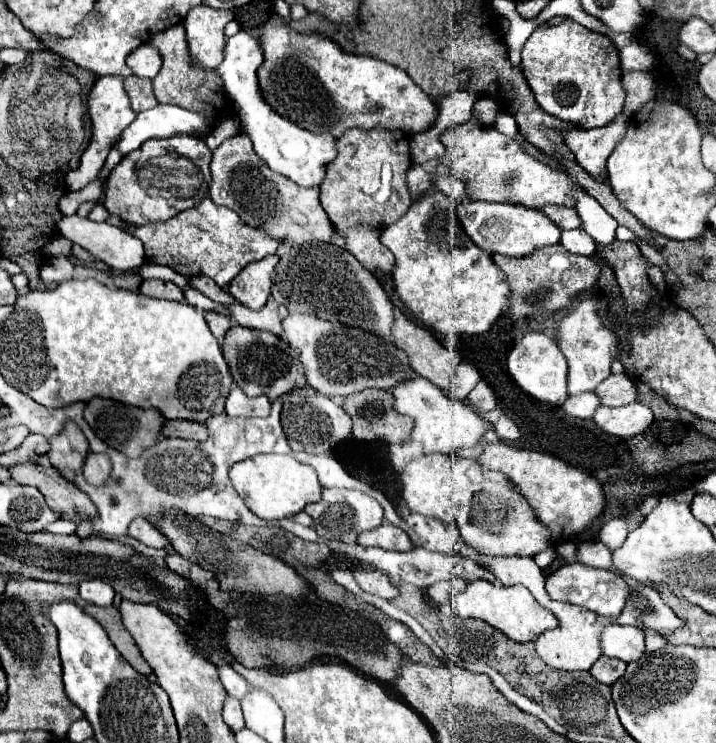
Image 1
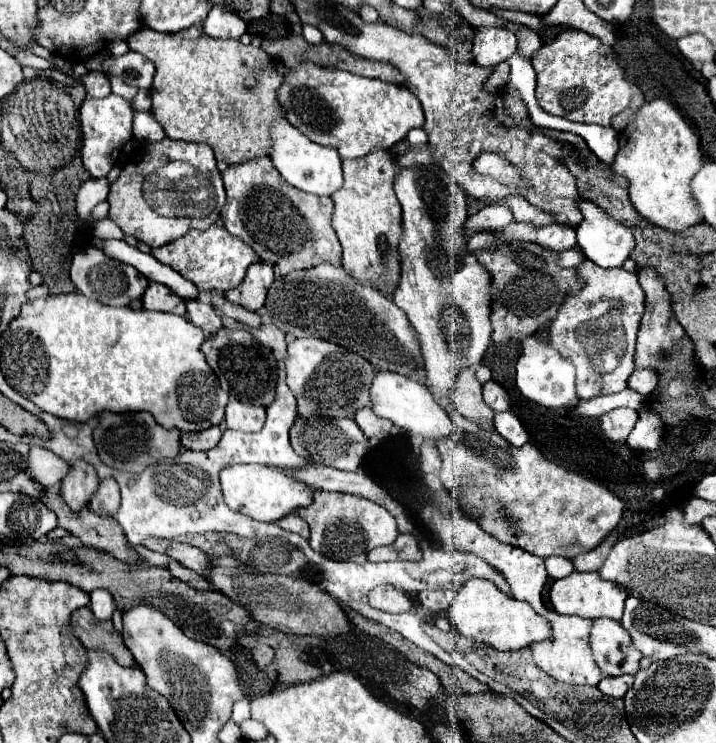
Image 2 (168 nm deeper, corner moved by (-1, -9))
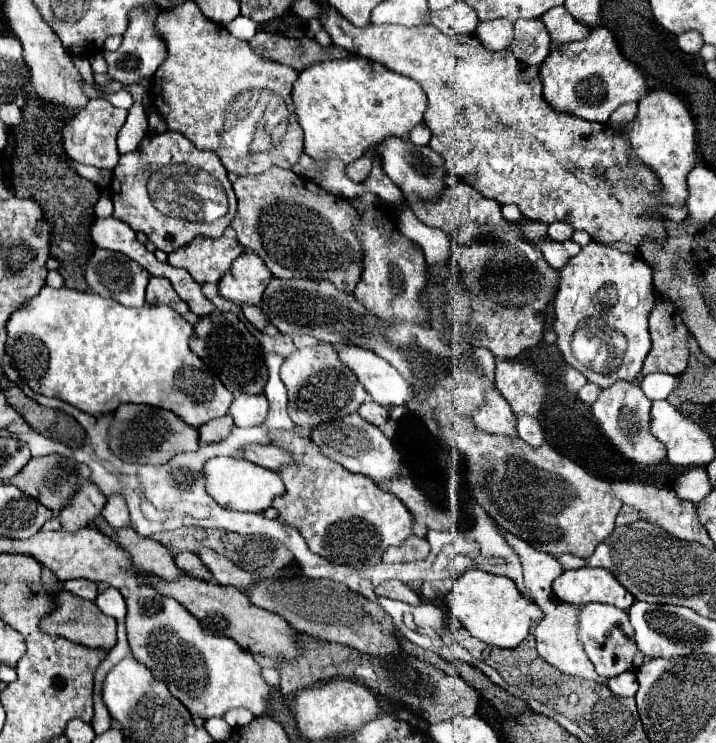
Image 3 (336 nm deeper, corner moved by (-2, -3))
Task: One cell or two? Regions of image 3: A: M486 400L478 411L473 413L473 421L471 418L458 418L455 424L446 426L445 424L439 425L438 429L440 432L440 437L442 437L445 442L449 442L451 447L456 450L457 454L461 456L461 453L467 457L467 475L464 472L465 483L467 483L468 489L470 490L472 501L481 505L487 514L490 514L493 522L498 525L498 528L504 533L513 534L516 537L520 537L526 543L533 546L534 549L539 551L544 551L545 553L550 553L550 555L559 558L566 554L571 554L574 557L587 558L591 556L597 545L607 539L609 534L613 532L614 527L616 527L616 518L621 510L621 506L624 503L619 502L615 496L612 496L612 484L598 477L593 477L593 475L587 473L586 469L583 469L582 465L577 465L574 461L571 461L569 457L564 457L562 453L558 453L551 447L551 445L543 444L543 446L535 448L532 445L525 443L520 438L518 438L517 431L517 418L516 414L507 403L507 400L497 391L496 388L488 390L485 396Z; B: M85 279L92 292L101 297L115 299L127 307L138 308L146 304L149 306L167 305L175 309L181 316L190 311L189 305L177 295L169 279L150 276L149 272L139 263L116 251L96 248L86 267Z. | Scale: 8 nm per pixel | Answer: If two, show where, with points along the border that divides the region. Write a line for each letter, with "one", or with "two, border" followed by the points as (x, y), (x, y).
A: two, border (473, 421), (480, 430), (485, 432), (505, 434), (517, 438)
B: two, border (150, 276), (145, 288), (146, 303)

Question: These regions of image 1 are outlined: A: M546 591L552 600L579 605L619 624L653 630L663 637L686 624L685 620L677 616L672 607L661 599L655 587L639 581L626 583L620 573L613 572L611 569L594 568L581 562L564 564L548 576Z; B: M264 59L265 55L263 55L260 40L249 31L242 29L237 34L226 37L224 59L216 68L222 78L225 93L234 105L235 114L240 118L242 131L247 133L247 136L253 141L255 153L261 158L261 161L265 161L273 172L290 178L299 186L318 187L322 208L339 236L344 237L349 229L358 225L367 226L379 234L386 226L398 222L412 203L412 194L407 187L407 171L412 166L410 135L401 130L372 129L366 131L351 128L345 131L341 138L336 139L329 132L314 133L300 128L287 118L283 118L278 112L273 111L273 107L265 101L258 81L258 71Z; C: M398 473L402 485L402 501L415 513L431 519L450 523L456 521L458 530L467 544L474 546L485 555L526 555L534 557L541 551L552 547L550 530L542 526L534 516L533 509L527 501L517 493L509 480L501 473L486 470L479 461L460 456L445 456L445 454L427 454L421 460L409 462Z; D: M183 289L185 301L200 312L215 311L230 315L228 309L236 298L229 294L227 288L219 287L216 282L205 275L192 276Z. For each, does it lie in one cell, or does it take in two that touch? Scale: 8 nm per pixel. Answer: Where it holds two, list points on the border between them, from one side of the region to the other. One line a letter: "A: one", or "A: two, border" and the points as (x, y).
A: two, border (628, 583), (624, 605), (614, 619)
B: two, border (336, 139), (335, 147), (337, 153), (328, 164), (325, 176), (318, 187)
C: one
D: two, border (188, 283), (214, 301), (228, 306)

